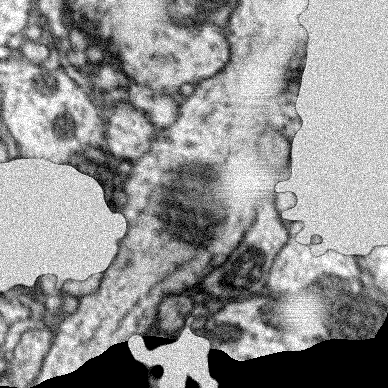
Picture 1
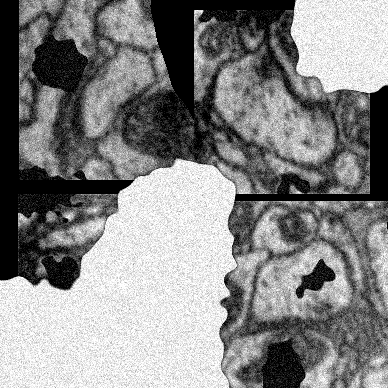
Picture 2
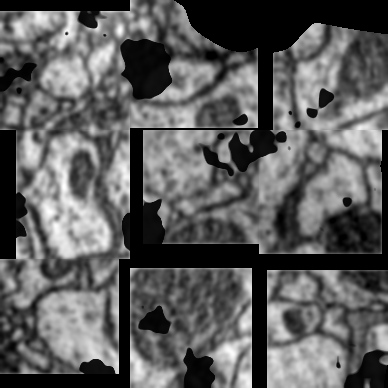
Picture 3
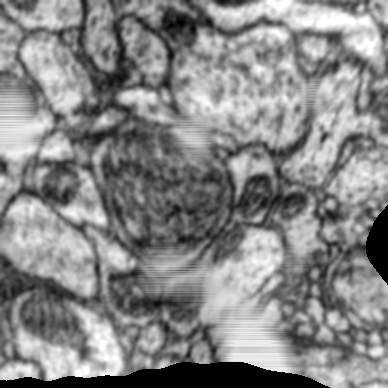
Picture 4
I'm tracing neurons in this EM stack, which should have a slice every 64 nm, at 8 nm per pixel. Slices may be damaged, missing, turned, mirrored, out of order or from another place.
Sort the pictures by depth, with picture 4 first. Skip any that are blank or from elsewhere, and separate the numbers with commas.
4, 2, 3, 1

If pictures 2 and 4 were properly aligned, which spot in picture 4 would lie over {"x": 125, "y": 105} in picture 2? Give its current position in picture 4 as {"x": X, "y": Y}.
{"x": 38, "y": 84}

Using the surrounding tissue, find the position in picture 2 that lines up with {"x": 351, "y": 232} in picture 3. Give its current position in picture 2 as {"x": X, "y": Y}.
{"x": 143, "y": 111}

